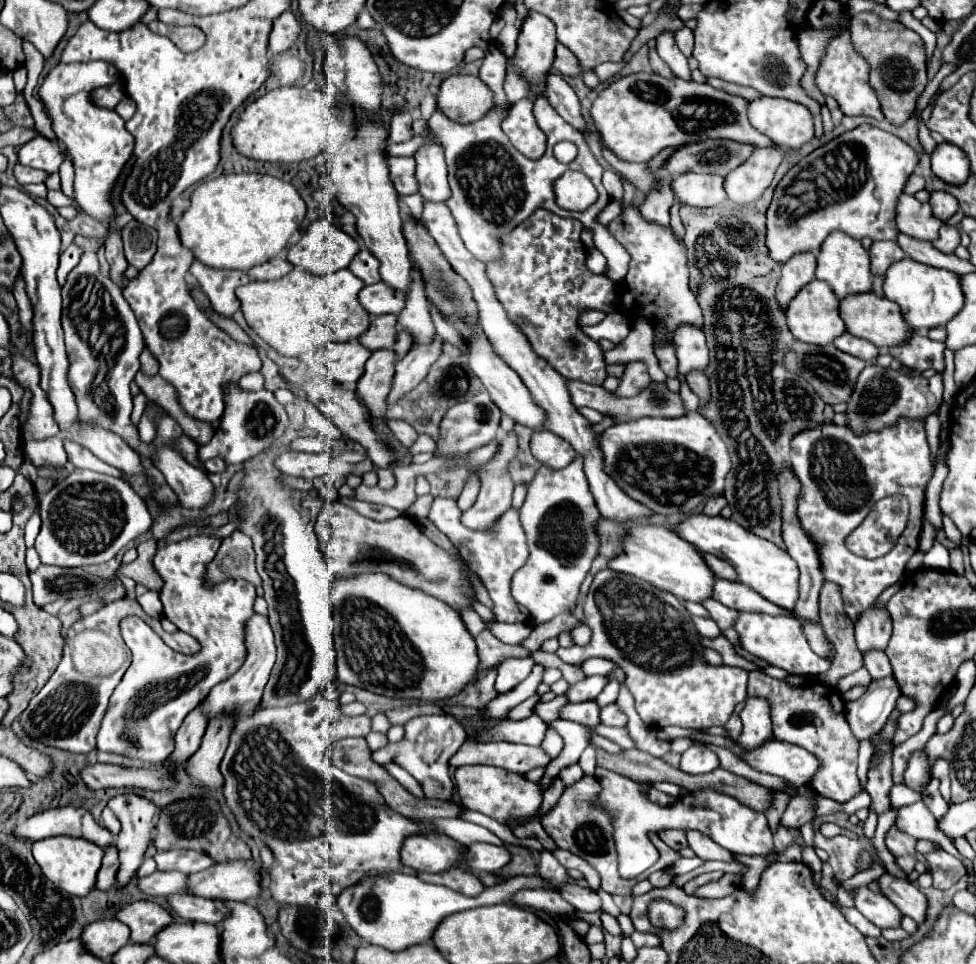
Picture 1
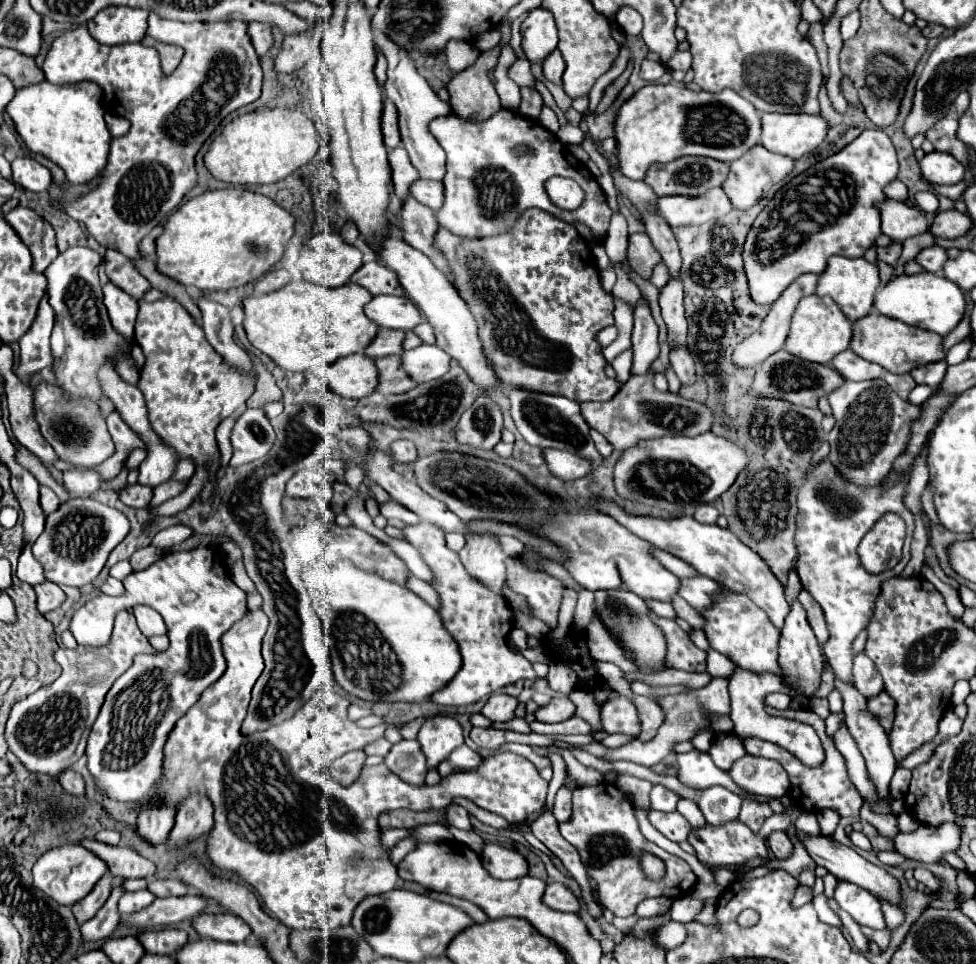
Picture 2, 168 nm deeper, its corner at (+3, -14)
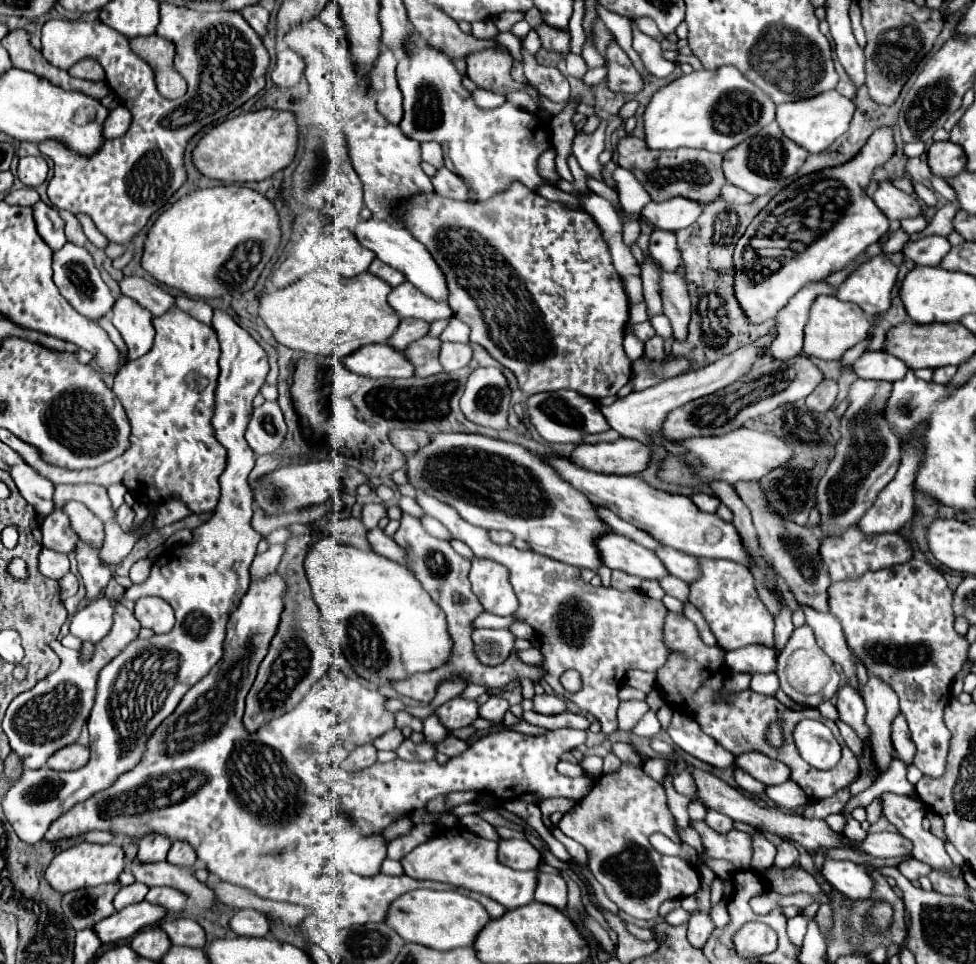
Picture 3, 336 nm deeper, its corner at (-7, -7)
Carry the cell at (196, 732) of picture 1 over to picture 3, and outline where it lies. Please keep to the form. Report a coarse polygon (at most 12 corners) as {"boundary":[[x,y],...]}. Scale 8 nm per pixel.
{"boundary":[[162,833],[138,841],[138,861],[164,861],[172,841]]}

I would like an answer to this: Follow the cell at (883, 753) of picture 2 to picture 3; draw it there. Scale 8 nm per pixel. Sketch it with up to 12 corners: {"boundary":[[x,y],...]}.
{"boundary":[[804,607],[818,645],[862,693],[854,653],[832,613]]}

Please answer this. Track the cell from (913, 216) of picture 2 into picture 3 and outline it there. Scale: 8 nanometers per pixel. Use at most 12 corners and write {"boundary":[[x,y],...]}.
{"boundary":[[880,183],[874,201],[890,221],[922,213],[920,201]]}

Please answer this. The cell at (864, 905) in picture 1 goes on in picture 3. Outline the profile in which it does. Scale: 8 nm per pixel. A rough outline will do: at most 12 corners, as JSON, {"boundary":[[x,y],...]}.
{"boundary":[[826,861],[822,875],[854,901],[872,897],[874,881],[854,861]]}

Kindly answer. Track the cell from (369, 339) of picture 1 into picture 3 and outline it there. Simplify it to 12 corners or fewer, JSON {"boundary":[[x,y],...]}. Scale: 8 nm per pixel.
{"boundary":[[400,319],[396,333],[386,341],[404,351],[408,343],[428,333],[420,319]]}

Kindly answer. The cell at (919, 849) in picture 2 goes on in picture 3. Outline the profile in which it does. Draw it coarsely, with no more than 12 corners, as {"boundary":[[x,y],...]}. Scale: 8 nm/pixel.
{"boundary":[[868,833],[860,849],[874,857],[912,857],[900,833]]}

